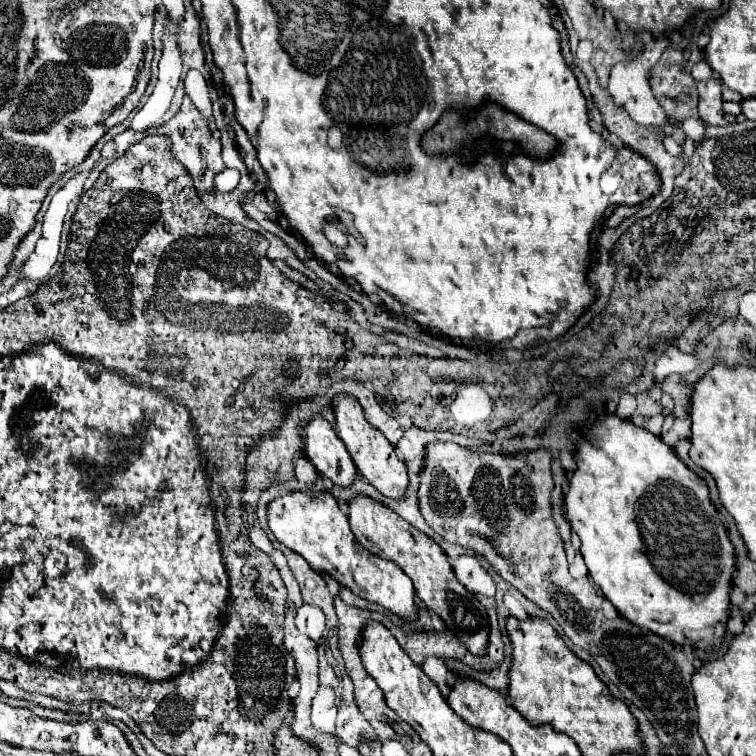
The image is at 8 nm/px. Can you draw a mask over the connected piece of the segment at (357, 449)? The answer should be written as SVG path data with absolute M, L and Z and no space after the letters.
M337 396L333 402L333 410L335 410L335 420L337 420L337 436L345 442L359 474L377 488L377 492L381 492L387 498L405 498L405 490L409 486L409 476L407 476L407 466L403 460L397 458L395 448L385 442L385 436L373 428L369 422L365 422L363 410L359 406L359 402L355 398L349 396Z

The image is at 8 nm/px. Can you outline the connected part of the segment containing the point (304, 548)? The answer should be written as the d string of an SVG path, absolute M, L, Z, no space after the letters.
M303 492L285 494L269 504L267 516L275 538L293 552L301 554L315 572L335 578L341 586L349 588L359 598L387 608L405 622L417 620L417 604L411 578L405 576L397 564L371 554L357 542L349 528L347 516L341 512L337 500L331 494L323 494L319 498L309 498Z

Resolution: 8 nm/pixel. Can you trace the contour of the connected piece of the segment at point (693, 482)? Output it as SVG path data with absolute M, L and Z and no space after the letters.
M605 414L589 428L587 440L583 444L577 444L575 462L577 470L569 478L569 492L565 494L565 516L571 522L575 534L581 538L581 554L589 568L589 576L597 586L601 586L605 598L619 610L623 618L627 618L639 628L645 628L665 638L667 642L679 646L697 644L699 650L711 650L719 646L725 636L729 620L729 592L731 592L731 574L735 568L735 550L729 540L727 528L717 520L717 510L709 500L709 488L705 480L699 478L695 472L691 472L659 436L635 426L633 422L623 422L617 414Z

